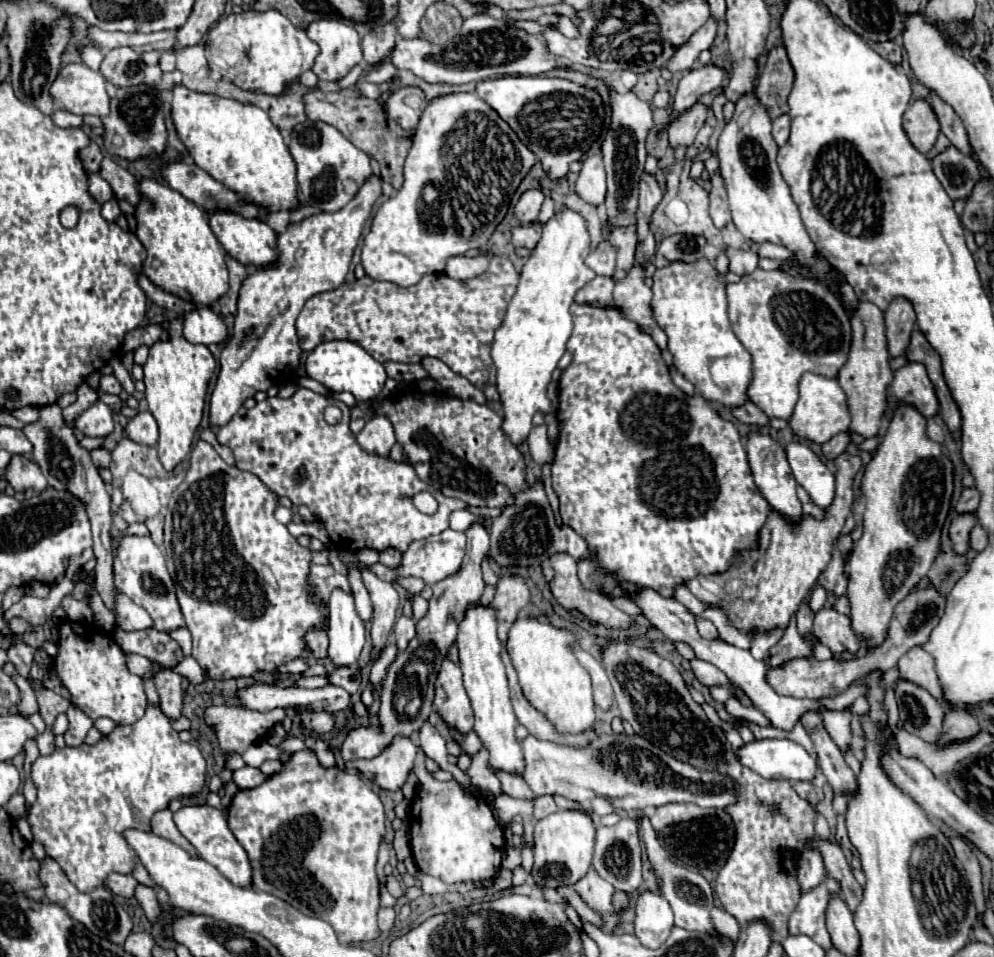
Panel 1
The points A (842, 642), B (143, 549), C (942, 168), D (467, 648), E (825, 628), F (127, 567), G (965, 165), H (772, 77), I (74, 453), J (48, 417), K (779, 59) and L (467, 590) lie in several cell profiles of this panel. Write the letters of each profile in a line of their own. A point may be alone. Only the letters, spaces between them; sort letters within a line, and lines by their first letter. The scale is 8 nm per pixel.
A E
B F
C G
D
H K
I J
L

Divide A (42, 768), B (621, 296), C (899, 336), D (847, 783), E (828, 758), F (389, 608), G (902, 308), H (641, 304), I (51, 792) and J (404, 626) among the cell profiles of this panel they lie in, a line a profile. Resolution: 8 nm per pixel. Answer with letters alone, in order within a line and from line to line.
A I
B H
C G
D E
F
J

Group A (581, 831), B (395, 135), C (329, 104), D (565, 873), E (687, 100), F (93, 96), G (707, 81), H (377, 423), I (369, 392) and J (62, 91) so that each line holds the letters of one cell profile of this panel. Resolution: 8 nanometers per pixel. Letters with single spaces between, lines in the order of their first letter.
A D
B C
E G
F J
H
I

